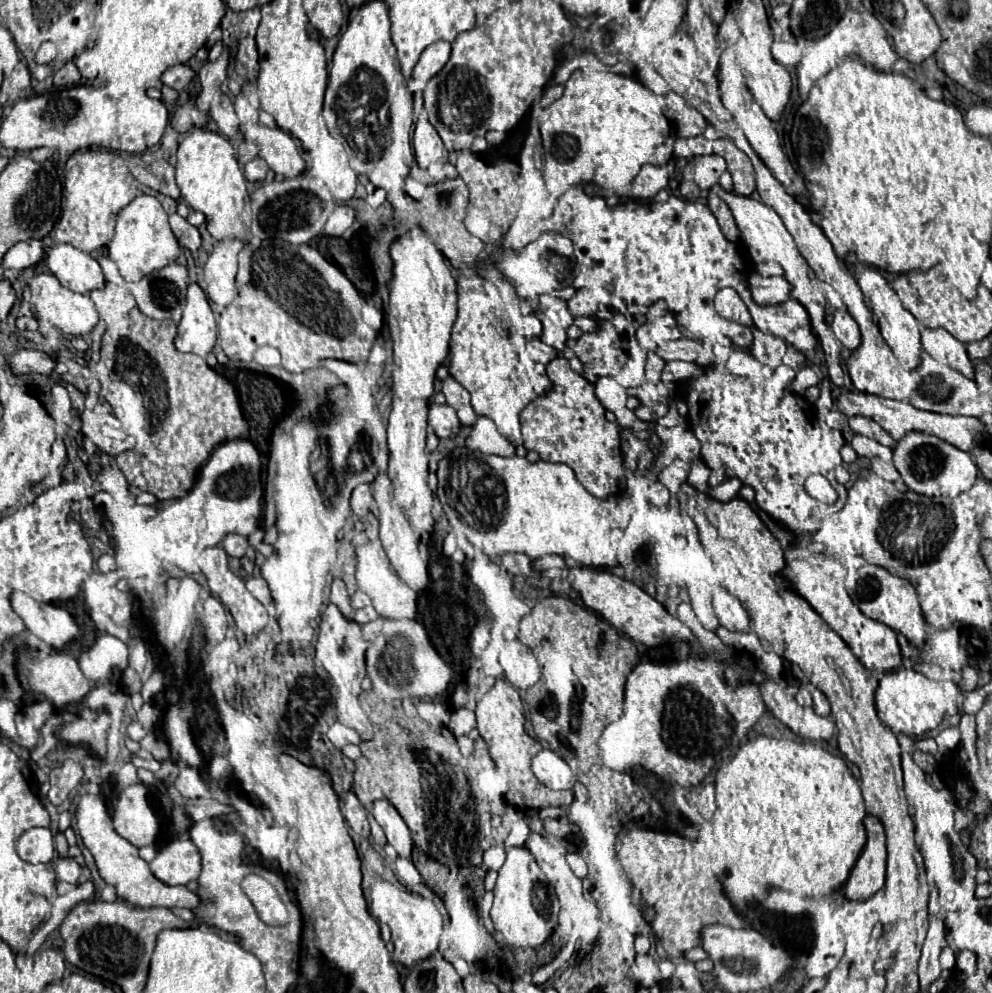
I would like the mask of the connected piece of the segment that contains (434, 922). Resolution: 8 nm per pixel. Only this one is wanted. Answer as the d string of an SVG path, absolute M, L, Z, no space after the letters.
M374 880L370 886L368 908L376 920L386 922L392 930L392 942L394 942L392 958L394 958L394 962L412 966L414 962L424 960L438 950L444 920L442 920L438 904L432 898L424 898L420 894L414 894L402 886L396 886L396 884L390 884L384 880L382 882Z

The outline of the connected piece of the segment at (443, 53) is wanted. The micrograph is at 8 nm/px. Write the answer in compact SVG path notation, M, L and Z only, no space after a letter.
M438 40L438 42L430 44L430 46L422 52L420 60L416 62L414 72L412 72L412 78L422 80L422 82L432 80L432 76L434 76L436 72L440 72L440 68L444 68L444 64L448 62L450 52L452 52L452 48L450 48L450 44L444 42L444 40Z

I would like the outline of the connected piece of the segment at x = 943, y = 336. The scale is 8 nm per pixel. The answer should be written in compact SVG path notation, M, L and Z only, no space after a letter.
M924 328L922 330L922 348L932 356L934 360L940 360L942 364L948 364L956 368L960 374L972 378L974 366L970 358L966 356L966 348L960 340L956 340L952 334L948 334L944 328Z

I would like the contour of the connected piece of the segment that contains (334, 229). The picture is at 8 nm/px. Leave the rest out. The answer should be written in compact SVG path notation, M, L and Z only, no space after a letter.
M338 206L326 220L324 232L330 236L344 236L350 230L354 232L358 226L356 222L356 210L350 206Z

